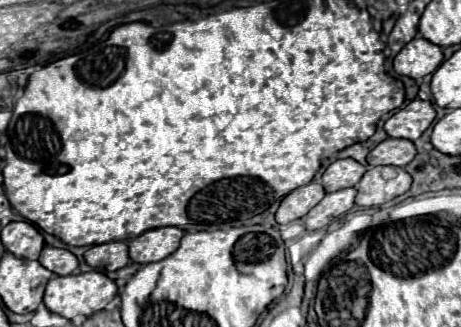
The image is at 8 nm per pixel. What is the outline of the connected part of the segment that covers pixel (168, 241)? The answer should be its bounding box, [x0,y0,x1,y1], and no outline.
[129,226,183,264]

